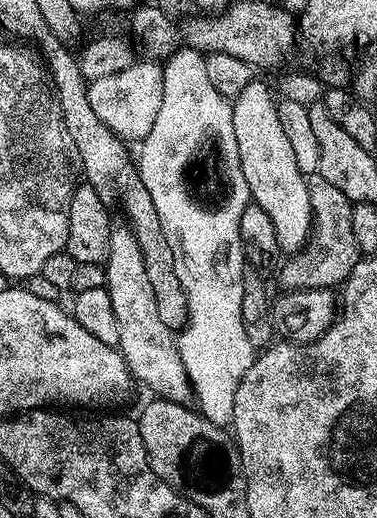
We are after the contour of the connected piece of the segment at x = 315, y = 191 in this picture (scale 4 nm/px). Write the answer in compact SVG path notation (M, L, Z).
M321 175L307 177L309 206L311 207L311 236L307 245L287 265L282 265L279 280L287 290L297 288L329 288L342 285L349 278L353 266L361 258L357 237L353 234L353 205L337 186L325 182Z

